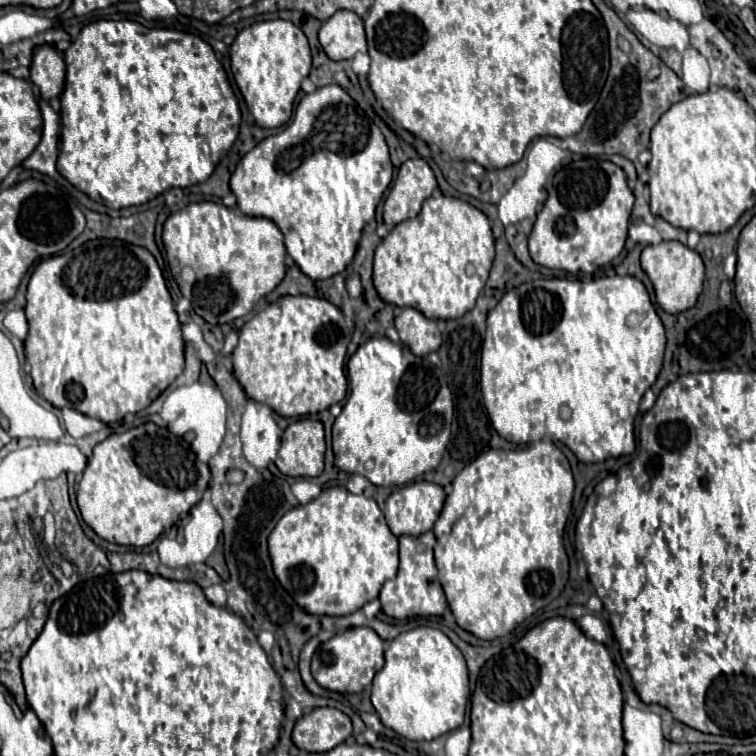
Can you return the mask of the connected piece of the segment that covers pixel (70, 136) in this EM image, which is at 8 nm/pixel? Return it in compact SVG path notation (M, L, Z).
M94 21L82 29L82 33L72 41L72 45L64 53L66 61L66 83L64 91L60 95L60 117L62 117L62 135L60 135L60 155L56 169L62 177L66 177L78 191L86 193L90 199L104 203L110 209L122 209L132 205L142 205L156 195L172 189L172 187L190 187L196 183L204 183L220 155L232 147L232 143L238 137L240 127L240 109L238 101L234 97L234 91L228 83L226 71L222 69L220 61L216 59L212 47L204 43L200 37L184 31L170 31L170 29L148 29L136 21Z

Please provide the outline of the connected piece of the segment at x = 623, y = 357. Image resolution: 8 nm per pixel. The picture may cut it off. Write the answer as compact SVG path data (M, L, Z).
M612 275L583 282L580 279L553 278L536 279L530 283L524 283L512 291L508 291L498 305L487 315L484 345L482 345L482 367L480 367L480 389L482 399L488 411L488 417L498 431L500 437L504 437L510 443L530 443L538 437L552 437L556 441L562 441L582 463L598 463L608 457L622 457L630 455L636 449L634 441L634 419L638 413L638 405L646 389L650 389L662 369L662 359L666 347L666 335L664 325L656 311L652 309L648 291L642 281L638 281L632 275Z

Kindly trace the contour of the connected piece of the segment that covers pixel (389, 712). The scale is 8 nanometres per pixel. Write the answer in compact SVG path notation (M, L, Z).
M434 627L400 633L386 649L386 665L372 681L372 705L382 723L410 741L432 741L464 723L470 697L462 653Z

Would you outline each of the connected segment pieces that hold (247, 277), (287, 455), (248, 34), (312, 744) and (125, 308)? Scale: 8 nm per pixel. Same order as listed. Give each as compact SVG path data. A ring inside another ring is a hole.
M214 201L192 203L172 213L164 223L162 241L170 273L182 295L210 325L232 323L248 315L286 273L286 247L276 223L270 219L236 215L232 209Z
M302 419L282 435L276 467L290 477L318 477L324 469L324 427L320 421Z
M284 19L260 21L240 31L230 45L230 67L256 125L276 129L292 115L292 103L300 91L302 79L310 73L312 55L306 35L294 23Z
M320 707L296 721L292 741L298 749L322 753L334 749L352 735L352 723L348 715L338 709Z
M96 239L96 241L84 243L82 247L70 251L70 253L54 255L54 257L40 261L36 265L32 277L30 277L30 283L28 283L26 309L24 311L26 311L28 325L30 325L28 355L26 355L26 361L32 367L30 377L34 381L36 391L58 409L72 407L72 409L88 415L88 417L100 419L104 423L114 423L114 421L122 419L126 413L138 413L138 411L146 409L184 369L184 341L182 341L180 321L178 321L178 315L174 311L174 305L172 305L170 293L166 289L164 277L158 269L158 263L152 257L152 253L144 247L138 247L138 245L132 245L126 241L118 241L118 239Z

